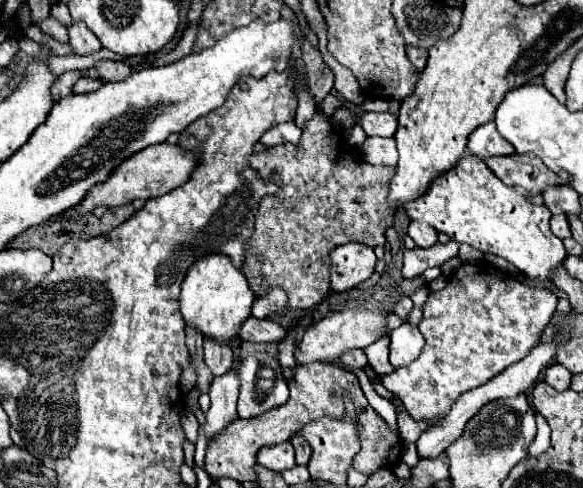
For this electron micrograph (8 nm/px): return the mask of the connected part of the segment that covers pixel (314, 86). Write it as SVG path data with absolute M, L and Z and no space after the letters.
M308 39L302 43L302 59L306 63L306 83L314 101L322 101L334 85L334 73L324 63L318 47L314 47Z

